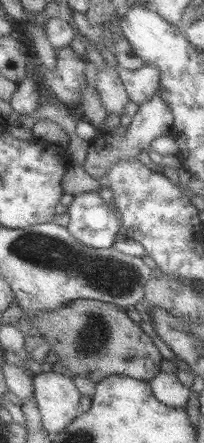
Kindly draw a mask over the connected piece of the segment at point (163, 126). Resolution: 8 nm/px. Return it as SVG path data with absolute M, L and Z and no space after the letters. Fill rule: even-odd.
M159 89L155 95L143 105L131 120L127 120L127 133L125 137L104 133L98 137L89 146L85 167L88 172L101 180L105 180L112 170L112 167L121 160L130 160L131 158L140 158L144 151L151 151L151 144L155 138L162 135L168 135L173 125L172 111L163 101Z

